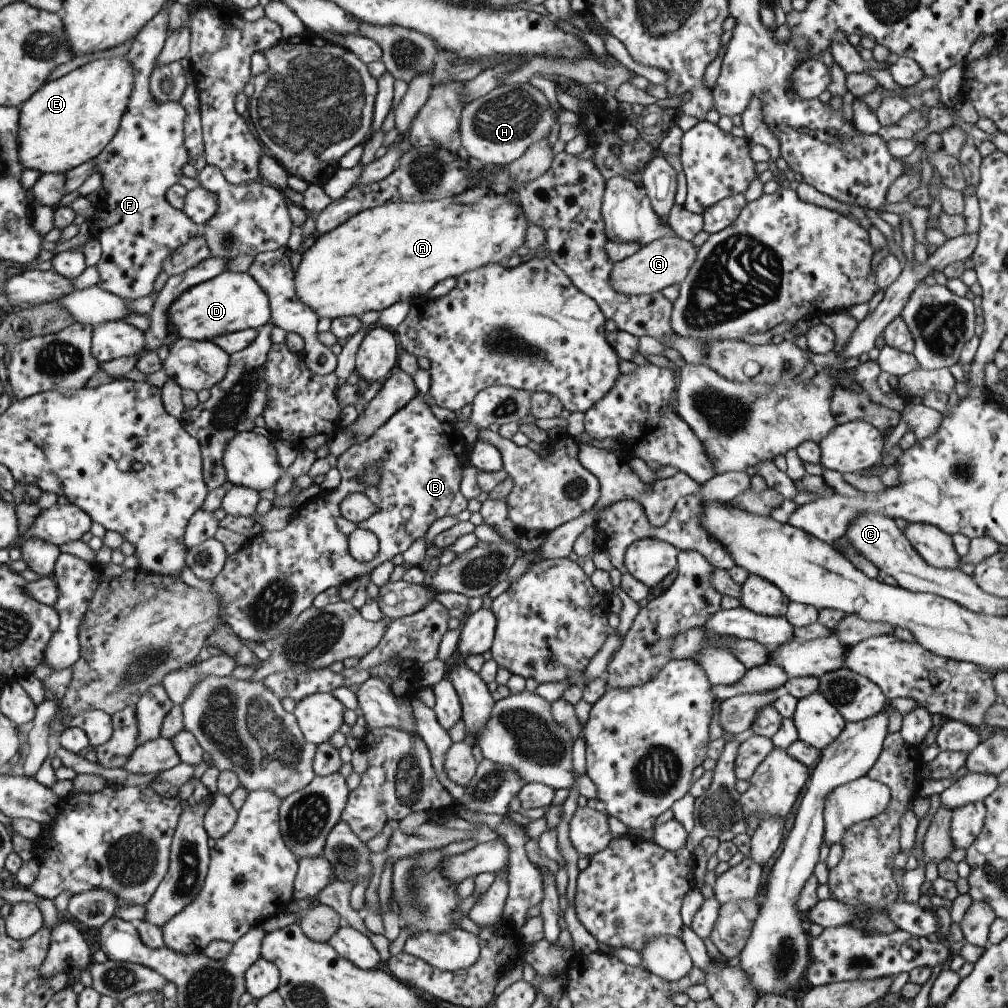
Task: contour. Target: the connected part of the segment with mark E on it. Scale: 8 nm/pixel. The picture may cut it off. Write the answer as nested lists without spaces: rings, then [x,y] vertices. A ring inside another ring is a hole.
[[[126,56],[91,61],[45,83],[20,110],[21,164],[42,175],[63,174],[99,155],[117,132],[132,84]]]

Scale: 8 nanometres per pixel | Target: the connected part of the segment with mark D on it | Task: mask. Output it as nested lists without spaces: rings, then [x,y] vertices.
[[[223,271],[173,299],[166,310],[167,338],[211,341],[212,338],[263,327],[270,318],[268,298],[249,273]]]

